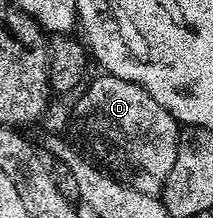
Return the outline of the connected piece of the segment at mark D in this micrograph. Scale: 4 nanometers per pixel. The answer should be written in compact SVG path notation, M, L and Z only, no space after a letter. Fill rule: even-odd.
M106 72L100 75L93 82L88 81L80 98L74 99L74 125L79 125L88 148L115 178L137 192L158 195L173 169L173 160L177 160L180 123L145 88Z

